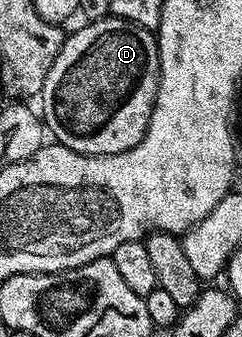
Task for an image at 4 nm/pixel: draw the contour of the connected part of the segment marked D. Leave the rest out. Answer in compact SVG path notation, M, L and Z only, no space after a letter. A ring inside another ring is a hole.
M96 19L87 22L85 25L87 27L82 27L79 31L74 32L71 30L67 34L56 61L52 61L52 69L48 69L48 77L44 81L40 92L40 100L42 99L40 115L44 120L45 130L49 134L51 131L54 134L51 136L57 142L64 144L64 146L76 153L84 153L85 155L115 155L116 153L124 153L142 140L154 112L154 102L158 96L158 41L155 32L142 27L139 23L129 23L127 19Z

